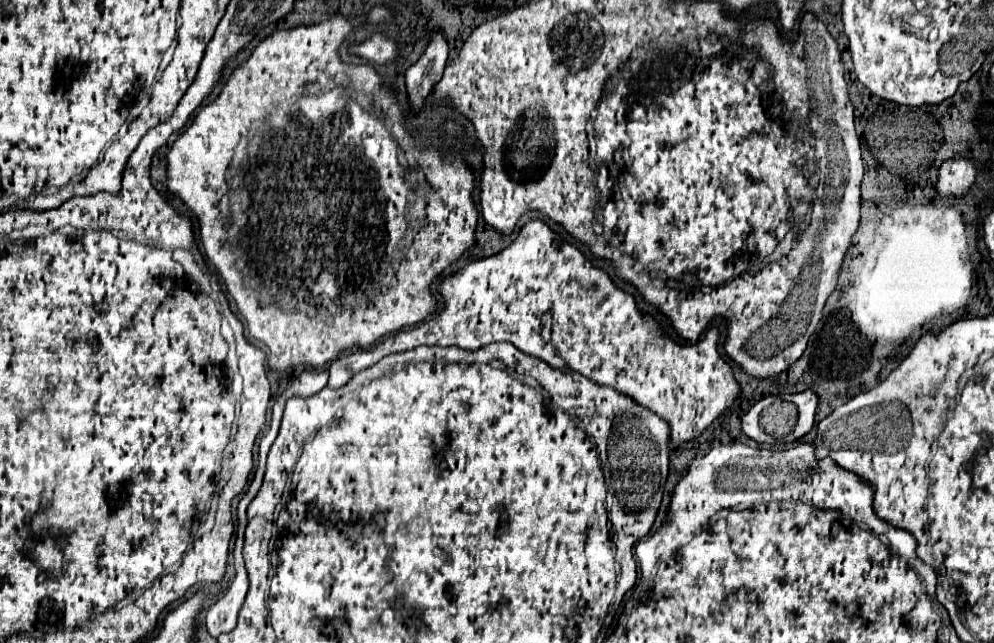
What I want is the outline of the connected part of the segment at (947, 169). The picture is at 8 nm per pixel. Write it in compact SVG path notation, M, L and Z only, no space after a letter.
M967 158L949 160L939 168L939 180L935 190L939 194L951 194L951 196L963 196L973 184L975 184L977 168Z

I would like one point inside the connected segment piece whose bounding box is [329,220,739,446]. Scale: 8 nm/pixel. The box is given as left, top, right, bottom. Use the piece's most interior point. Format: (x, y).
(597, 329)

